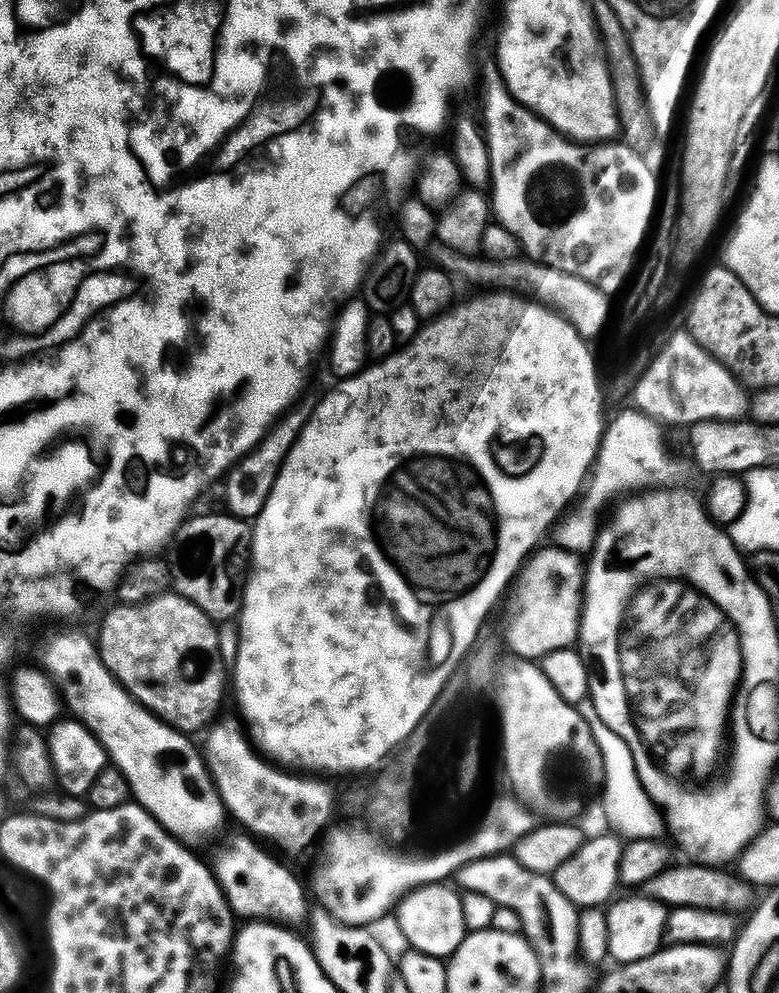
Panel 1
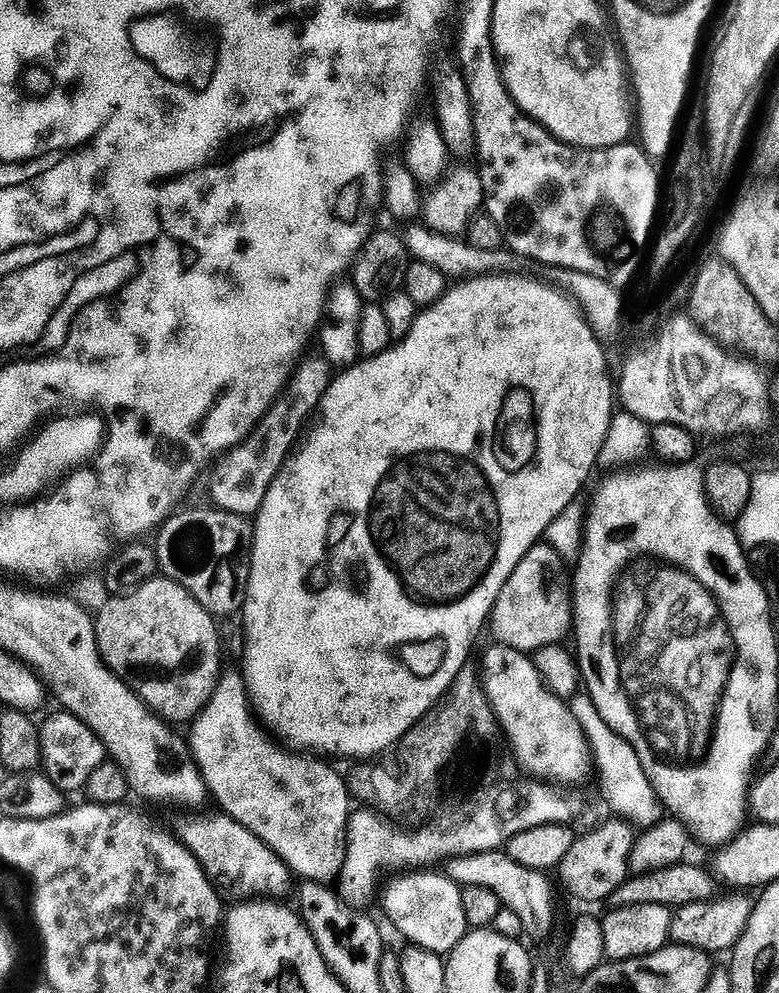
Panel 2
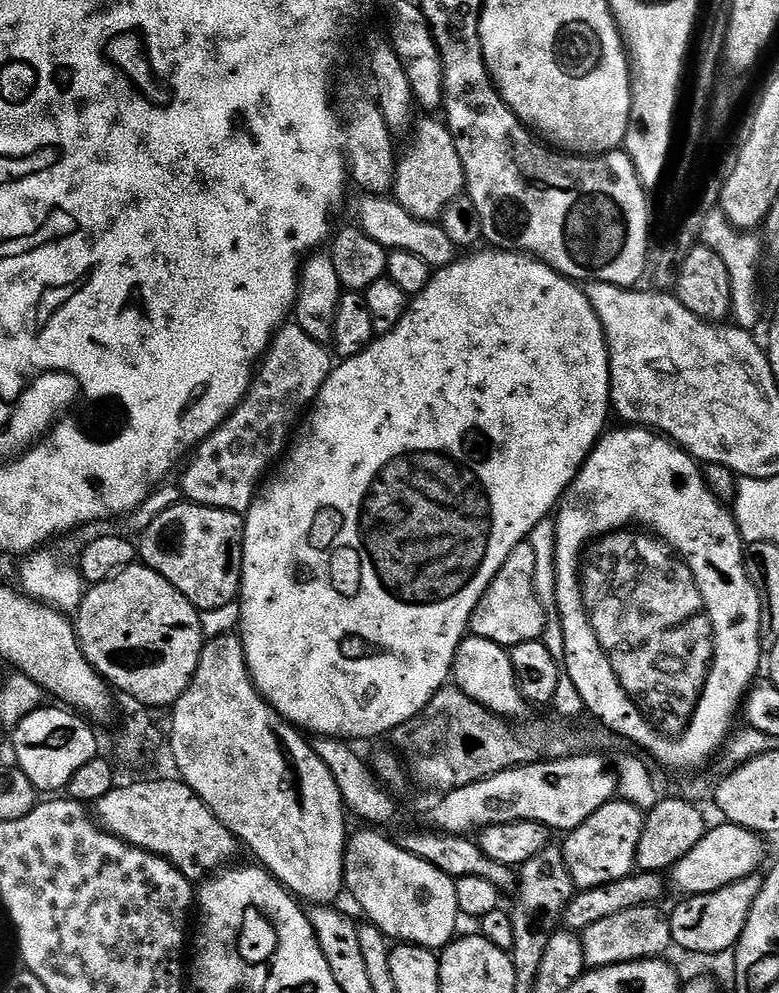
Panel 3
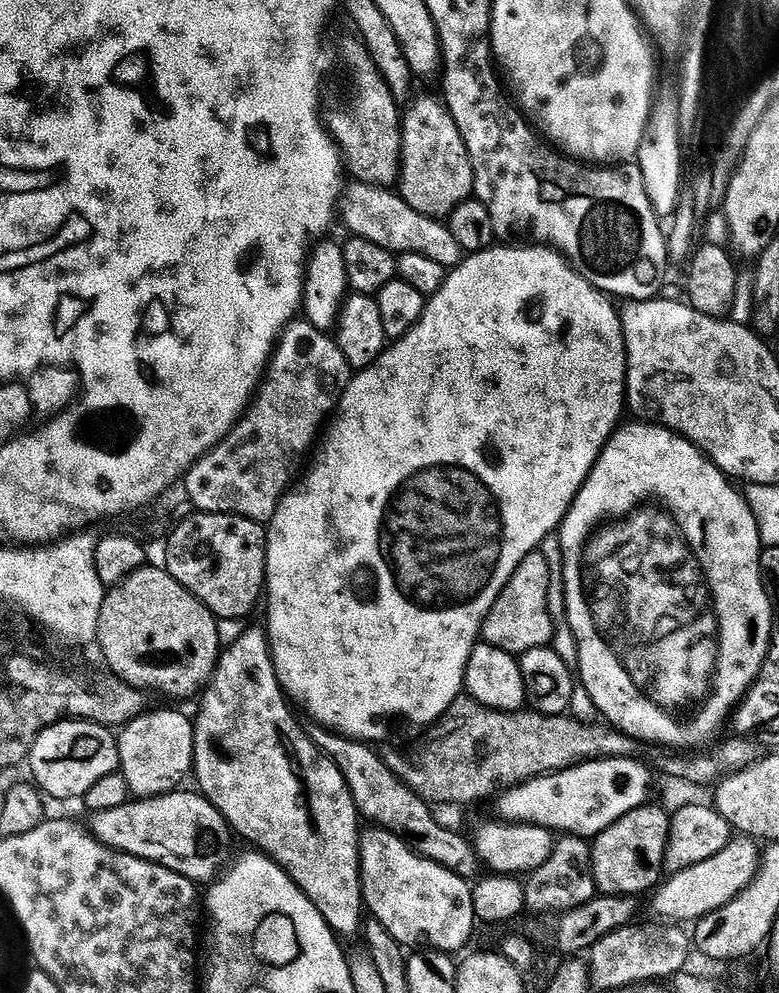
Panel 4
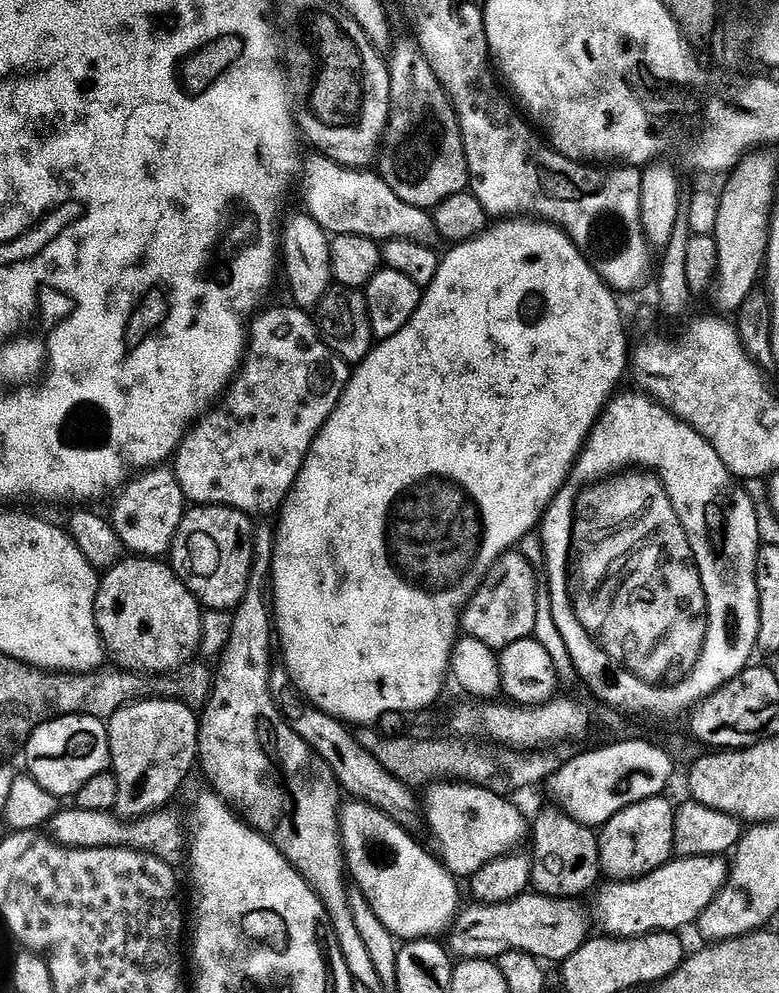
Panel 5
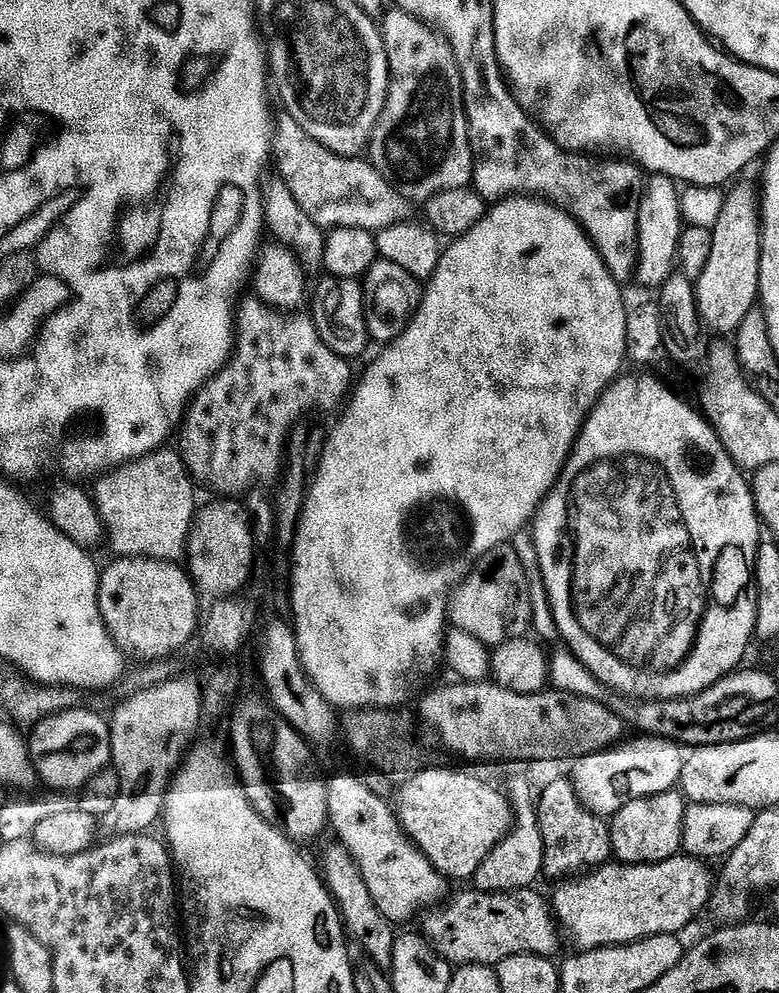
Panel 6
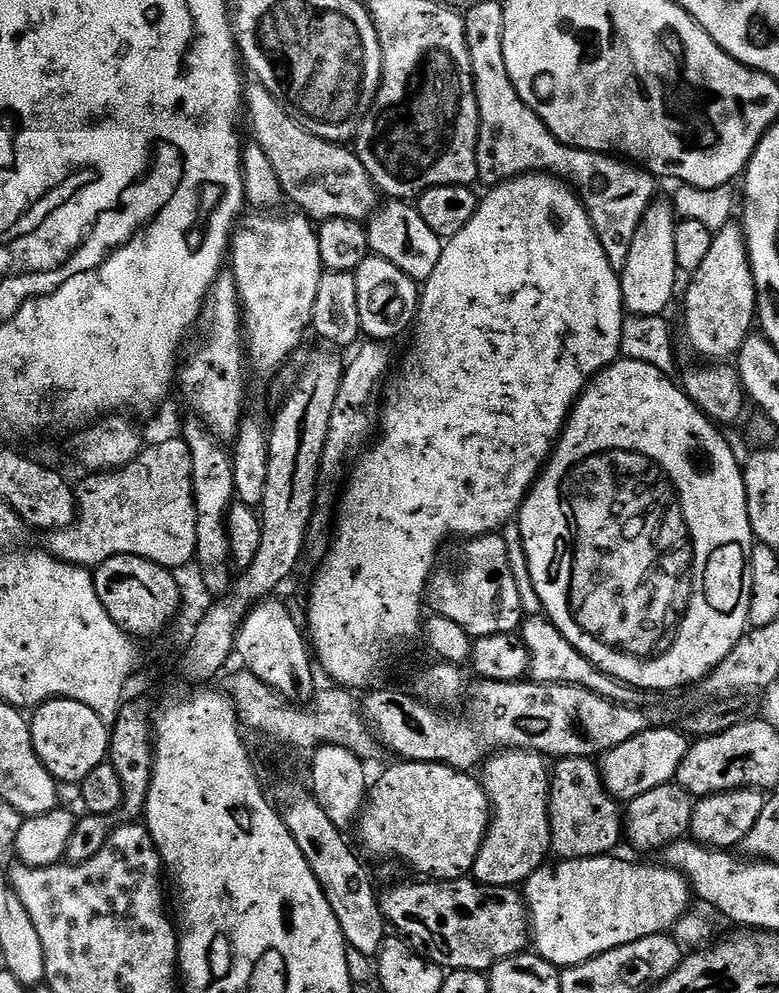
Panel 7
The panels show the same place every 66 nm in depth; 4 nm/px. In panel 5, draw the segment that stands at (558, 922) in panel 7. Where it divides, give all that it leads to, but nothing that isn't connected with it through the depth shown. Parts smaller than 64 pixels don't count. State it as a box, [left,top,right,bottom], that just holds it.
[600,856,726,938]

